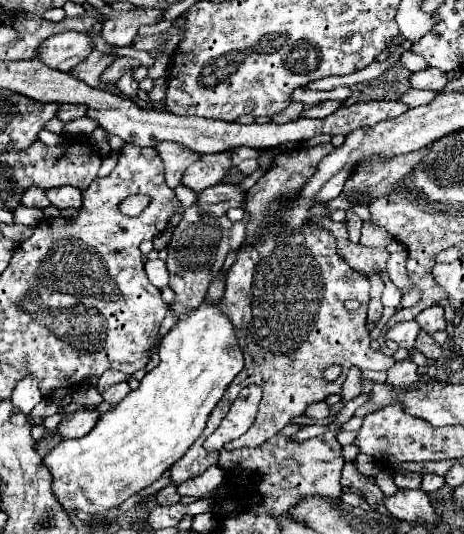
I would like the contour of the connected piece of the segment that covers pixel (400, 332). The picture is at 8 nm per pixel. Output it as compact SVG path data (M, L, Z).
M408 321L408 323L398 323L394 325L388 333L386 333L386 339L388 341L394 341L398 347L404 347L404 349L412 349L414 347L414 339L420 331L420 325L416 321Z

